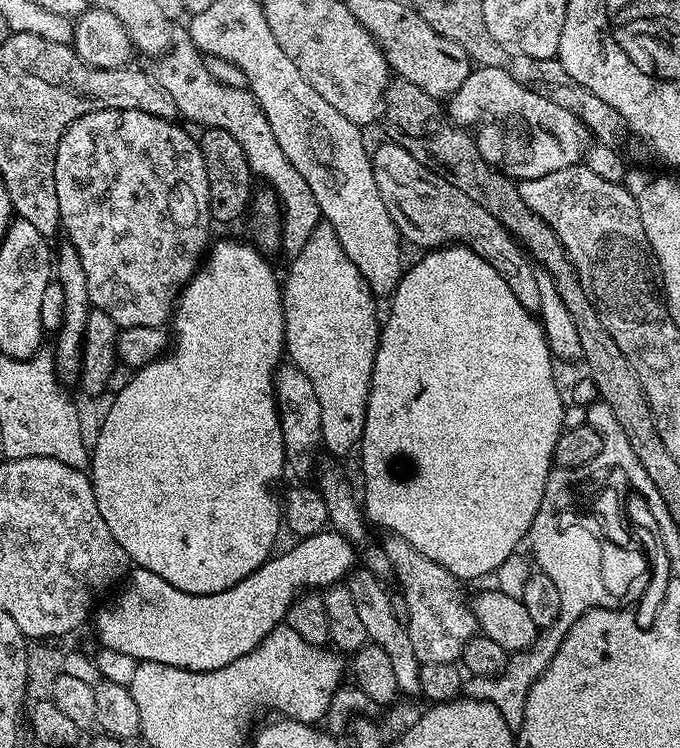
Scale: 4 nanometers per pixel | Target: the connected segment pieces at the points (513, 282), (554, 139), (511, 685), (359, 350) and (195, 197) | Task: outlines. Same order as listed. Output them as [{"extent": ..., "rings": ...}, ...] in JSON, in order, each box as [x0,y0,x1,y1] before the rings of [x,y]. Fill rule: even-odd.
[{"extent":[371,144,540,314],"rings":[[[384,144],[377,152],[375,149],[371,153],[371,157],[374,182],[378,182],[378,190],[386,202],[388,212],[392,216],[397,230],[400,231],[401,237],[407,243],[409,240],[410,243],[424,248],[420,250],[435,250],[445,246],[469,248],[474,254],[478,254],[483,260],[490,262],[490,266],[494,266],[494,270],[498,270],[498,274],[502,274],[506,286],[510,286],[514,298],[518,298],[518,302],[522,302],[526,311],[533,314],[539,313],[540,295],[536,277],[537,269],[528,252],[521,247],[516,237],[506,231],[502,222],[498,222],[498,218],[494,218],[494,214],[490,214],[490,210],[478,206],[478,202],[474,202],[474,198],[466,198],[466,194],[462,194],[462,190],[458,190],[458,186],[451,184],[447,176],[419,160],[409,149],[407,152],[403,148],[405,145],[400,144]]]},{"extent":[446,66,581,180],"rings":[[[480,66],[473,69],[455,95],[449,97],[446,114],[456,127],[472,128],[480,123],[478,146],[483,160],[495,168],[504,161],[504,174],[515,180],[545,177],[581,159],[581,129],[577,117],[515,82],[501,68]]]},{"extent":[461,620,570,732],"rings":[[[570,620],[562,622],[560,626],[552,625],[539,629],[535,642],[530,647],[525,648],[521,653],[515,653],[509,659],[501,671],[501,674],[493,676],[470,676],[461,683],[461,695],[465,699],[486,700],[497,706],[499,713],[506,719],[506,724],[513,732],[519,731],[525,718],[526,698],[528,697],[530,686],[540,676],[542,670],[549,664],[550,659],[557,653],[558,646],[562,644],[562,638],[569,630]]]},{"extent":[282,222,381,456],"rings":[[[320,222],[306,238],[306,244],[300,252],[291,257],[292,269],[288,272],[288,281],[282,284],[284,302],[284,348],[291,363],[310,378],[318,406],[322,406],[322,426],[320,439],[323,447],[328,447],[336,456],[357,451],[364,433],[368,392],[372,388],[372,371],[376,347],[380,345],[381,321],[376,321],[374,293],[358,266],[350,260],[338,234],[326,222]]]},{"extent":[54,108,214,329],"rings":[[[111,108],[110,110],[91,112],[78,118],[64,131],[58,142],[58,154],[54,162],[54,186],[58,190],[60,227],[63,235],[68,235],[65,236],[67,243],[73,244],[82,258],[82,270],[86,270],[86,290],[88,291],[89,305],[110,314],[112,321],[121,329],[136,326],[158,327],[167,325],[173,315],[174,305],[180,293],[184,291],[185,284],[196,275],[198,265],[210,244],[208,231],[214,228],[214,221],[208,205],[208,179],[206,178],[206,166],[202,158],[202,150],[197,137],[191,136],[186,129],[179,128],[178,125],[176,120],[163,120],[154,114],[146,114],[142,110]]]}]

